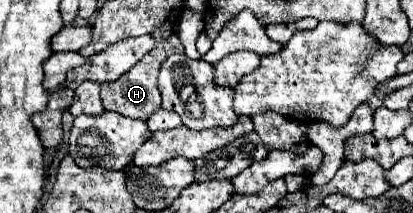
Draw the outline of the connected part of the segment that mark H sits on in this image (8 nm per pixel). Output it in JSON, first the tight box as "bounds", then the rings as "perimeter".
{"bounds":[101,30,183,120],"perimeter":[[[157,30],[153,32],[153,38],[157,40],[157,46],[147,56],[143,56],[143,60],[139,60],[127,74],[123,74],[123,78],[101,86],[101,100],[107,112],[117,112],[135,120],[147,120],[155,110],[161,108],[161,94],[157,88],[159,68],[171,54],[183,54],[183,44],[173,30]]]}

